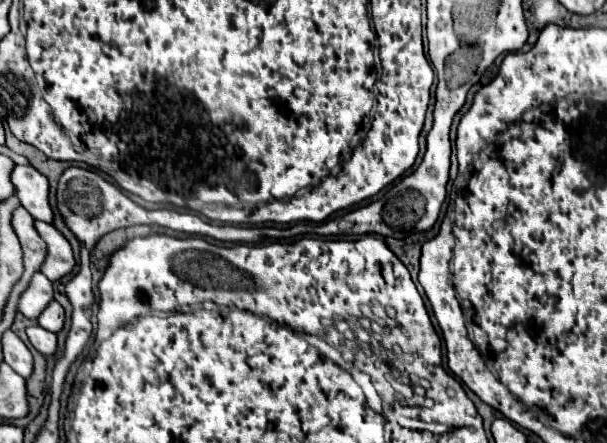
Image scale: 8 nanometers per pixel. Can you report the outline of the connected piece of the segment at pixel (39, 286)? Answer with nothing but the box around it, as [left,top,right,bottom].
[17,272,53,320]

